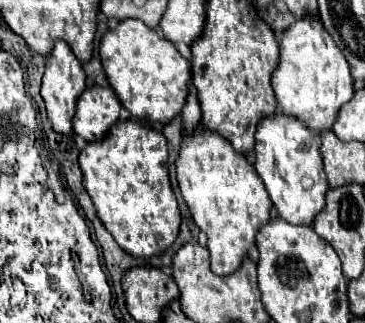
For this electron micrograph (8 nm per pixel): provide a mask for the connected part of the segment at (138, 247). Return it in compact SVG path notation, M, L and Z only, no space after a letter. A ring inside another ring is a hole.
M137 119L117 121L105 139L85 145L79 153L79 165L83 171L83 187L87 189L99 219L125 253L133 257L155 257L165 253L175 243L181 227L181 213L169 181L167 139L161 131L143 127Z

